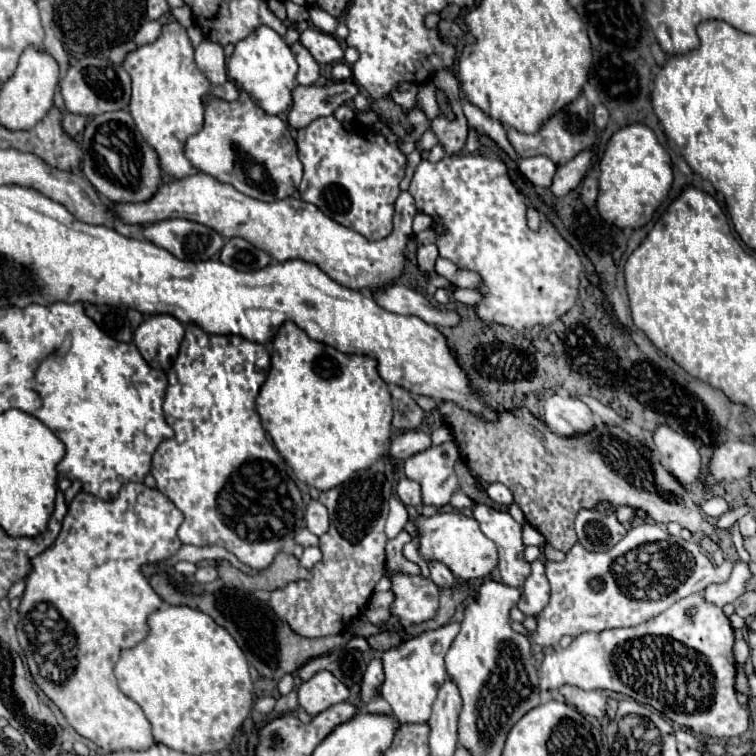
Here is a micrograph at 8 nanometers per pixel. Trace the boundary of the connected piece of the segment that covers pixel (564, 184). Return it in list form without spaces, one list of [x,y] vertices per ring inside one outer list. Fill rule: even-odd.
[[[583,150],[571,162],[559,166],[551,192],[557,197],[563,197],[569,193],[569,190],[573,190],[591,168],[591,156],[593,156],[591,150]]]

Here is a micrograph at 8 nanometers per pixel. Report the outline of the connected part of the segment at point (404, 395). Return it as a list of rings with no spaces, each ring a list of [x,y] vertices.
[[[391,384],[391,398],[393,398],[393,426],[397,430],[415,430],[423,422],[423,410],[419,408],[415,396],[411,396],[401,386]]]

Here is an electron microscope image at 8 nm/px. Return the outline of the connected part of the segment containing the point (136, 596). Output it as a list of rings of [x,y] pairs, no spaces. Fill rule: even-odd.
[[[125,484],[119,492],[119,496],[115,500],[99,500],[95,498],[93,494],[87,494],[87,492],[79,492],[75,496],[75,500],[71,502],[69,506],[69,512],[63,520],[63,528],[57,536],[57,542],[53,544],[53,548],[45,550],[43,554],[35,556],[33,558],[33,572],[29,572],[27,576],[27,590],[23,594],[23,600],[21,600],[21,606],[19,606],[19,624],[17,624],[17,636],[19,636],[19,644],[25,652],[25,658],[27,658],[27,664],[29,664],[29,670],[31,670],[31,676],[35,680],[35,684],[47,694],[47,698],[61,710],[61,714],[65,716],[65,720],[71,724],[71,728],[83,736],[83,738],[89,738],[91,742],[95,742],[103,752],[119,752],[119,750],[147,750],[155,744],[153,740],[153,734],[151,734],[151,724],[149,720],[145,718],[143,710],[139,708],[139,704],[135,704],[131,698],[127,698],[119,686],[117,686],[117,678],[113,676],[113,668],[119,660],[119,654],[121,650],[127,650],[131,646],[137,646],[145,636],[147,636],[147,618],[149,614],[153,614],[155,610],[159,610],[163,606],[163,600],[155,594],[155,590],[151,588],[151,584],[145,580],[145,576],[141,574],[141,566],[147,564],[147,562],[155,562],[155,560],[165,560],[173,554],[179,552],[179,548],[183,546],[181,540],[177,538],[177,528],[179,524],[183,522],[183,514],[175,508],[175,504],[163,496],[159,490],[151,490],[151,488],[145,488],[143,484]]]

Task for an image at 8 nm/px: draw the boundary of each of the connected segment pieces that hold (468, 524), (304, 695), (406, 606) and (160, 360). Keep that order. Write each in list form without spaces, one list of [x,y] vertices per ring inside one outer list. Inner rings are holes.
[[[445,512],[445,514],[435,514],[431,518],[419,516],[415,520],[415,524],[417,524],[421,556],[427,562],[429,560],[443,562],[457,578],[463,578],[463,580],[485,578],[497,566],[497,548],[481,532],[479,522],[475,522],[473,516],[465,516],[461,512]],[[431,530],[433,530],[433,534],[431,534]],[[431,536],[433,536],[433,548],[431,548]]]
[[[319,672],[299,686],[297,696],[301,708],[309,716],[315,716],[333,704],[345,702],[349,698],[349,688],[339,682],[331,672]]]
[[[387,572],[391,580],[393,604],[391,614],[399,620],[399,624],[411,626],[425,620],[433,620],[439,608],[439,586],[431,582],[431,578],[423,578],[421,574],[411,576],[403,572]]]
[[[157,314],[143,320],[143,324],[135,330],[133,342],[149,366],[167,370],[173,364],[175,354],[179,352],[183,334],[185,328],[175,316]]]

